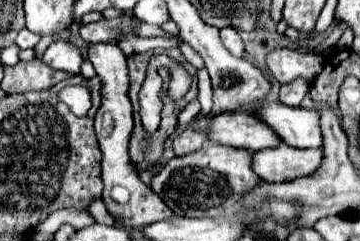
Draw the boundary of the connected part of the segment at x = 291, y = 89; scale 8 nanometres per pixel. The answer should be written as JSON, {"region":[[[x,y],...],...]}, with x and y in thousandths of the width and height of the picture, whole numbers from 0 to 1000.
{"region":[[[822,328],[822,336],[806,336],[794,353],[778,361],[778,419],[789,436],[806,436],[806,444],[833,444],[844,394],[856,386],[861,369],[861,336],[850,328]]]}

